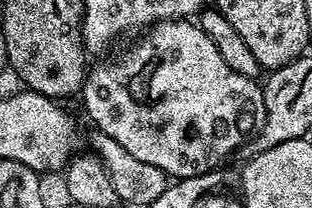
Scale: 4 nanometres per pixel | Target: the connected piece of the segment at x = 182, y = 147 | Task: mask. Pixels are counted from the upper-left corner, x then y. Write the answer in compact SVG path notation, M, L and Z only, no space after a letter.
M164 19L135 39L138 40L119 59L95 62L98 64L87 70L80 100L91 121L101 134L128 149L132 157L164 169L168 177L179 180L211 174L261 127L266 116L262 87L231 69L220 57L220 49L212 45L208 33L190 19Z

